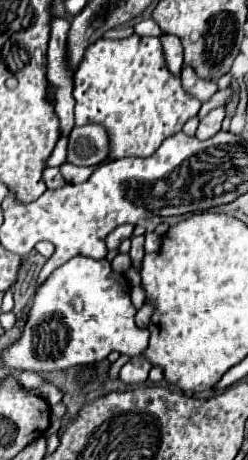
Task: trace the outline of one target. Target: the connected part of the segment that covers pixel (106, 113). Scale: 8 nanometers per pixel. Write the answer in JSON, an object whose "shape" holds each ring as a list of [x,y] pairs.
{"shape":[[[131,35],[127,39],[101,39],[99,47],[85,51],[81,65],[87,67],[75,71],[77,125],[105,125],[111,137],[109,159],[149,157],[161,141],[181,131],[185,121],[199,113],[201,101],[189,97],[181,85],[181,77],[167,69],[157,37]]]}

